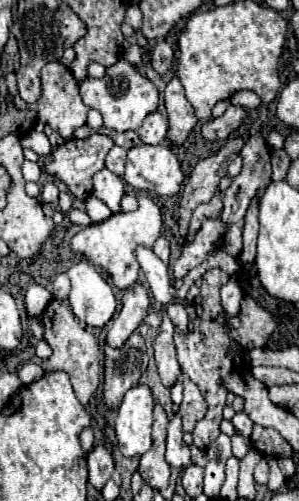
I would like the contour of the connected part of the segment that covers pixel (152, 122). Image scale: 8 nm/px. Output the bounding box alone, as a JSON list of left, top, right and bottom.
[138,111,168,145]

